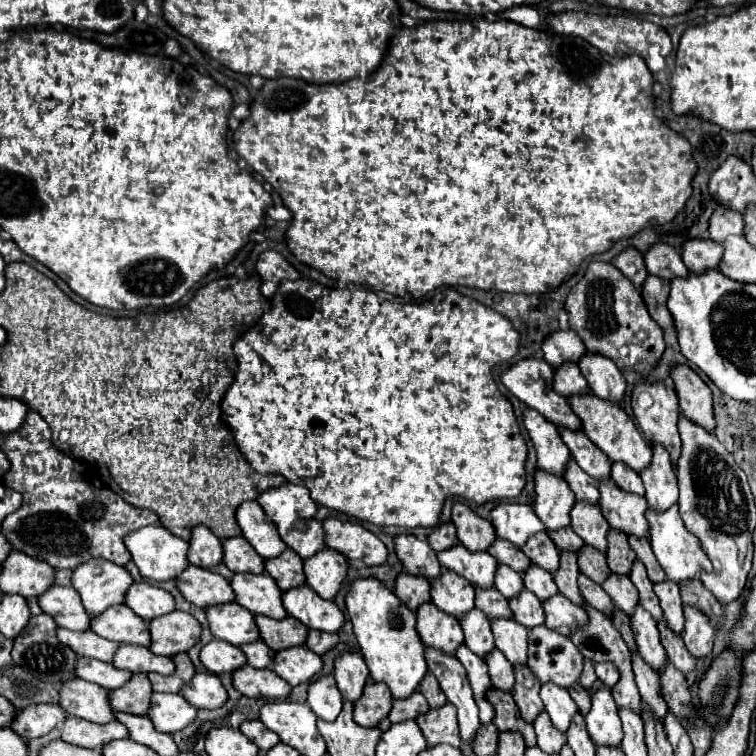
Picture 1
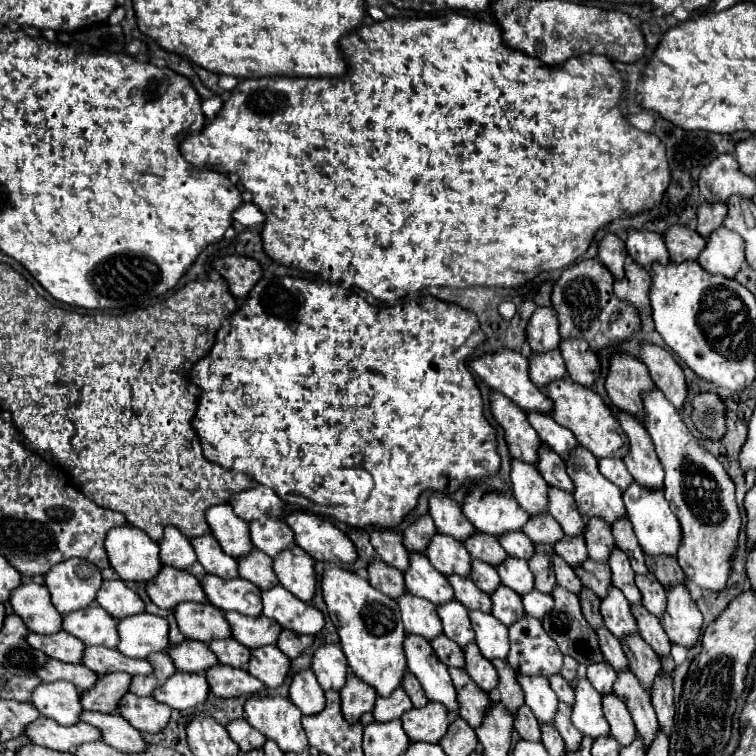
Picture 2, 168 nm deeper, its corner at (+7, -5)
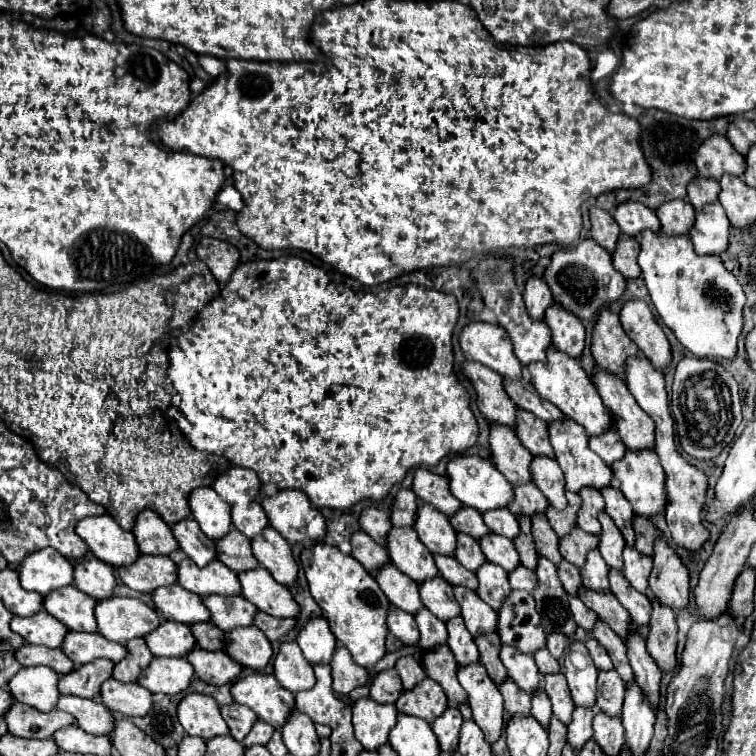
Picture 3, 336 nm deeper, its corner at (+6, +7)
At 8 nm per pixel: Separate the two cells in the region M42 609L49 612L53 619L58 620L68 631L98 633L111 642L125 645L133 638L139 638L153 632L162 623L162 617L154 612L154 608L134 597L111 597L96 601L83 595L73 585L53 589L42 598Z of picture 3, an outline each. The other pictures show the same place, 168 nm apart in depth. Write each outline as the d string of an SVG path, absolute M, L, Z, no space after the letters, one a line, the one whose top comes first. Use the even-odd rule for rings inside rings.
M73 585L63 588L53 589L52 592L46 593L42 598L42 609L49 612L53 619L58 620L68 631L97 633L97 623L94 619L94 609L97 601L93 598L83 595L83 592L77 591Z
M114 595L97 601L94 619L98 634L121 645L153 632L163 621L154 608L143 601Z

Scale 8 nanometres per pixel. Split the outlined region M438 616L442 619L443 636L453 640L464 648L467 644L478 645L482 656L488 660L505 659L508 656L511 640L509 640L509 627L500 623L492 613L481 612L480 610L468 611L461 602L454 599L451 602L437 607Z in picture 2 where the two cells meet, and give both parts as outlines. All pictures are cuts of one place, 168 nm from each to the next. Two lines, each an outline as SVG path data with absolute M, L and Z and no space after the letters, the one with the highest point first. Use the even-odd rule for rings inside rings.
M454 599L437 607L438 616L442 619L443 636L453 640L464 648L467 644L475 643L476 634L470 620L468 609Z
M472 610L469 611L469 616L476 634L475 644L482 656L488 660L507 658L511 645L509 627L500 623L492 613Z

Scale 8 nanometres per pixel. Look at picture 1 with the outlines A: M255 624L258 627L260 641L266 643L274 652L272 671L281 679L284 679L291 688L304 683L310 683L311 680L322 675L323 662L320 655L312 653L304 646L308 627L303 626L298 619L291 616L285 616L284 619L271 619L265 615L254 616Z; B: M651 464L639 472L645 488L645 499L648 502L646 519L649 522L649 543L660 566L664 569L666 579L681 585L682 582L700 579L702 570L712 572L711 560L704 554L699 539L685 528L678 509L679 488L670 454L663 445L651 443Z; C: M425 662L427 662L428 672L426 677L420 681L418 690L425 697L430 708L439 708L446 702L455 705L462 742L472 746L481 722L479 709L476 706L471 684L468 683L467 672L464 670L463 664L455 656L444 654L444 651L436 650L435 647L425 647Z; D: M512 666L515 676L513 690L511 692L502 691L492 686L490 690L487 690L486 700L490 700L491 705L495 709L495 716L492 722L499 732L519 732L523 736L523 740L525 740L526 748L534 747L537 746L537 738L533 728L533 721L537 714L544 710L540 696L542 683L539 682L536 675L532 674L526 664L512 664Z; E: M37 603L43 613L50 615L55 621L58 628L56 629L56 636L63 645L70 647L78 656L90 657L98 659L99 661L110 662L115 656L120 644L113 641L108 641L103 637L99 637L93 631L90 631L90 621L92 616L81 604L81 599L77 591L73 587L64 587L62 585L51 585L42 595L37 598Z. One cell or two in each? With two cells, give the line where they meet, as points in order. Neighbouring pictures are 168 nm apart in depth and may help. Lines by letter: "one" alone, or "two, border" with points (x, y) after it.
A: two, border (303, 646), (287, 646), (274, 652)
B: two, border (676, 505), (674, 504), (660, 511), (648, 508)
C: two, border (428, 672), (438, 683), (447, 701)
D: two, border (511, 692), (511, 697), (521, 718), (532, 724)
E: two, border (58, 628), (63, 627), (70, 630), (89, 629)

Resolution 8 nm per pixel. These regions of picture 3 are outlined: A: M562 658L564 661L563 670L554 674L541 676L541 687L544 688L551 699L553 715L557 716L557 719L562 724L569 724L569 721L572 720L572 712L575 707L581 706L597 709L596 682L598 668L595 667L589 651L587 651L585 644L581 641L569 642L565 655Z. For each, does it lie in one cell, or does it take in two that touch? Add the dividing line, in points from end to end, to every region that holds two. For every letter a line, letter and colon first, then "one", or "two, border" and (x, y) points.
A: two, border (563, 670), (570, 698), (576, 706)

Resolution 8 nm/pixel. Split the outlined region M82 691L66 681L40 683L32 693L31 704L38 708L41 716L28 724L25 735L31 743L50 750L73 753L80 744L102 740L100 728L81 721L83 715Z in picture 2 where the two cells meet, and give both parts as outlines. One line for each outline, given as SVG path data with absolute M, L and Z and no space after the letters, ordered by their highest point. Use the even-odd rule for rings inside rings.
M66 681L40 683L32 693L31 704L45 718L62 726L73 726L83 715L82 691Z
M40 716L38 720L28 724L25 735L31 743L45 746L50 750L73 753L80 744L102 740L100 728L80 721L73 726L62 726L56 720Z

